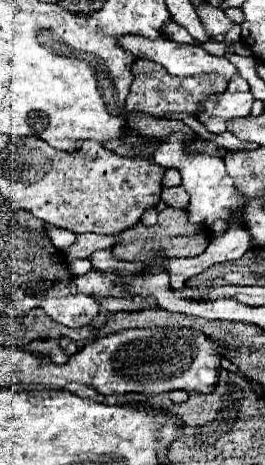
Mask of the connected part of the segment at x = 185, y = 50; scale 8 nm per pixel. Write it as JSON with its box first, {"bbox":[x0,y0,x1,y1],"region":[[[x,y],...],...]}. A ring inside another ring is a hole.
{"bbox":[119,36,237,82],"region":[[[123,36],[119,40],[119,44],[133,52],[135,56],[139,58],[147,58],[147,60],[153,60],[157,64],[161,64],[165,70],[169,70],[169,74],[173,76],[199,76],[199,74],[217,74],[221,78],[225,78],[227,82],[237,74],[237,68],[227,60],[227,58],[219,58],[219,56],[213,56],[209,52],[205,52],[201,46],[197,44],[179,44],[179,42],[173,42],[173,40],[167,40],[167,38],[157,38],[157,40],[147,40],[147,38],[137,38],[137,36]]]}

